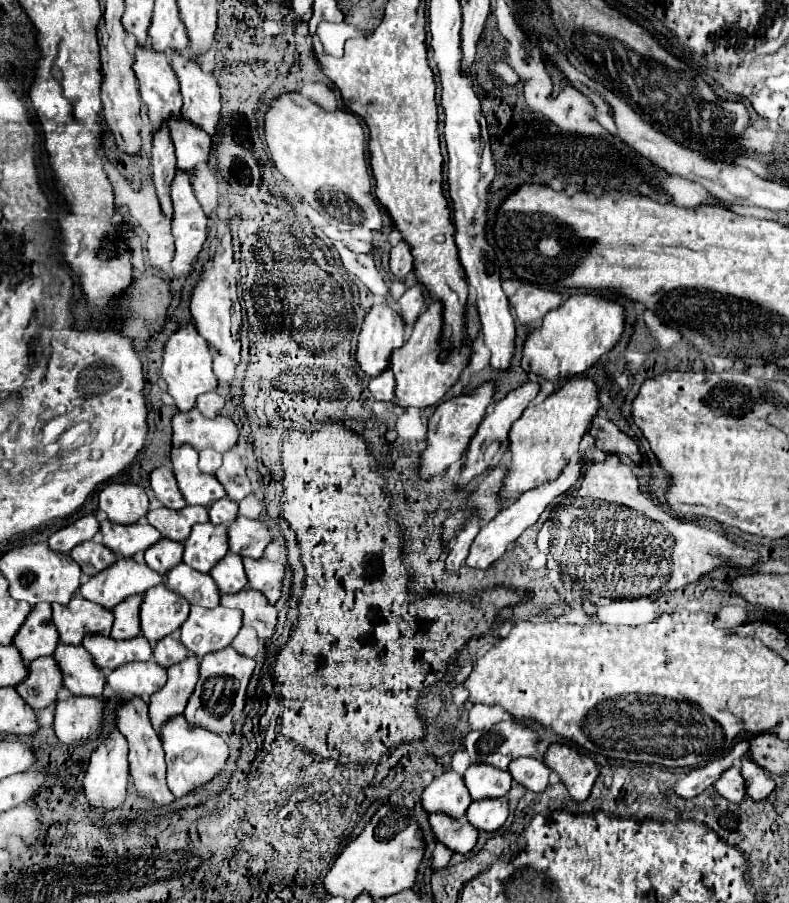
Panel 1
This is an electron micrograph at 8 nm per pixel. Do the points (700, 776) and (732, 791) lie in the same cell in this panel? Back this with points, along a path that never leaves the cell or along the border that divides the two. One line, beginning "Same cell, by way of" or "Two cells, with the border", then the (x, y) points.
Two cells, with the border (712, 786), (721, 777), (722, 772), (725, 772), (729, 767), (739, 764)

